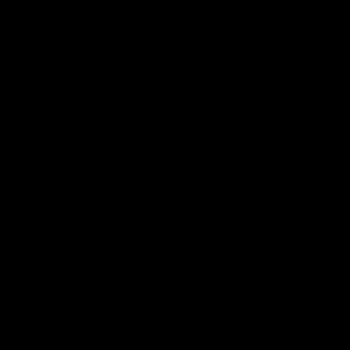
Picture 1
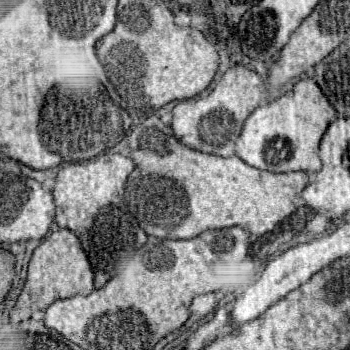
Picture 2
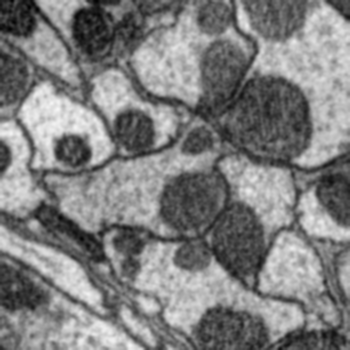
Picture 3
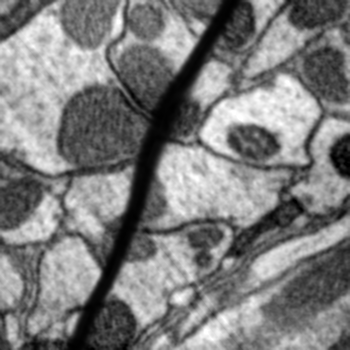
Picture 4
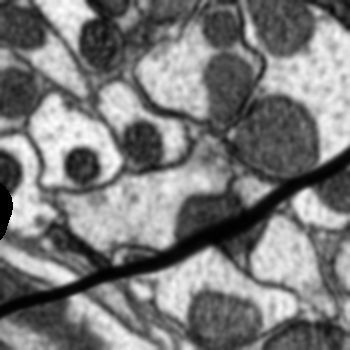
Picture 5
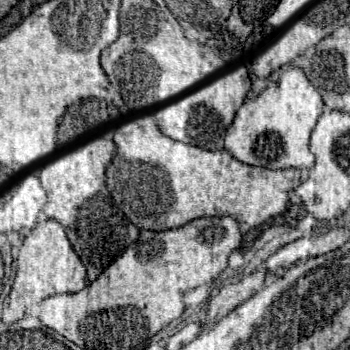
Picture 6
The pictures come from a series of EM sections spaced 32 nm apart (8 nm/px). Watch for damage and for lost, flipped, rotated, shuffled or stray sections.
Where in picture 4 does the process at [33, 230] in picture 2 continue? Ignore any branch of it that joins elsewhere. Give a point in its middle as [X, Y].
[25, 214]

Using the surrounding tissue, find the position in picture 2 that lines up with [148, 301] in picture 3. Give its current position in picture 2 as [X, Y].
[201, 301]

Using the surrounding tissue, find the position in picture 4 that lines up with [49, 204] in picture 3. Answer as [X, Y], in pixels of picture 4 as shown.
[288, 199]

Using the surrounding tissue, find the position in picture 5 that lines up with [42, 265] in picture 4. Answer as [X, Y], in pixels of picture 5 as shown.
[311, 247]

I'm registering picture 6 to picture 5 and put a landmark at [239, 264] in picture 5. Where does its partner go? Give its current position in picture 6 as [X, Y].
[95, 277]

